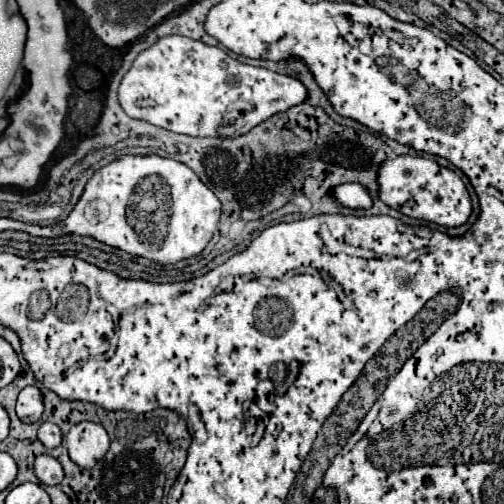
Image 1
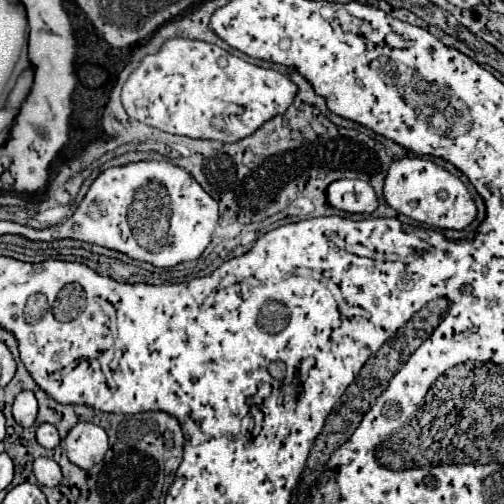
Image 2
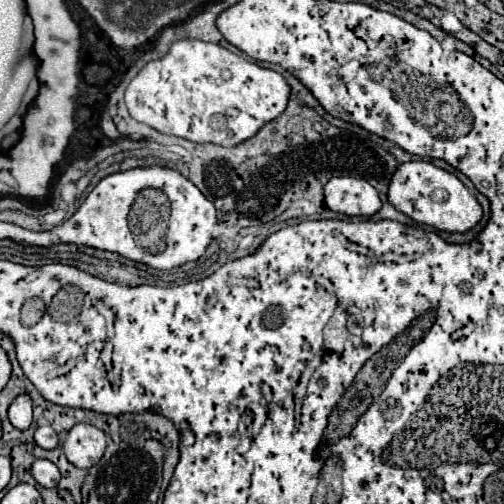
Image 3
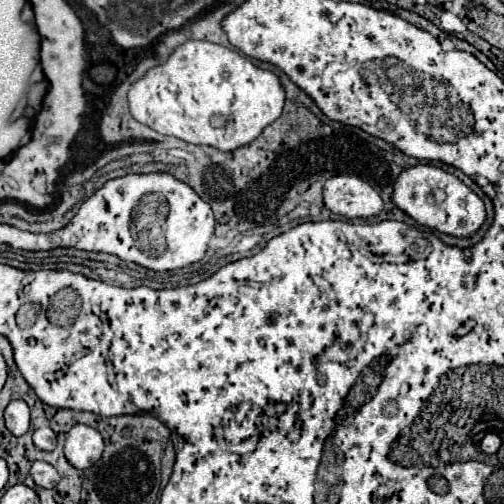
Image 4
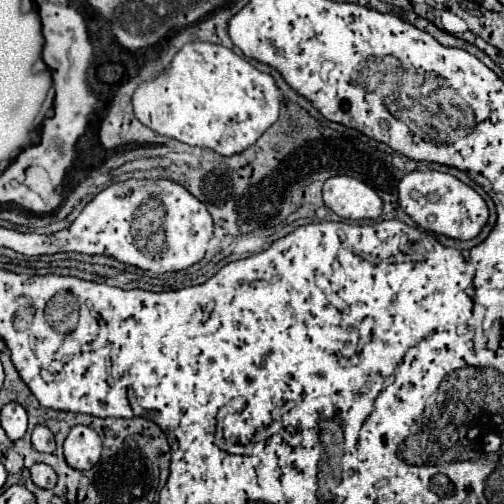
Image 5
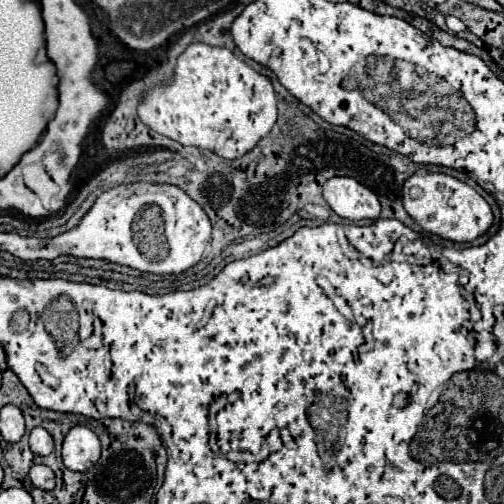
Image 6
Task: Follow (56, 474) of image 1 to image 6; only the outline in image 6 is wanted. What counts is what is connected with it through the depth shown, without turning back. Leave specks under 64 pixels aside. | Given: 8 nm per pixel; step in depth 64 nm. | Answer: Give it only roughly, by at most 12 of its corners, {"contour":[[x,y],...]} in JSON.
{"contour":[[44,464],[30,468],[30,480],[42,490],[54,488],[54,472]]}

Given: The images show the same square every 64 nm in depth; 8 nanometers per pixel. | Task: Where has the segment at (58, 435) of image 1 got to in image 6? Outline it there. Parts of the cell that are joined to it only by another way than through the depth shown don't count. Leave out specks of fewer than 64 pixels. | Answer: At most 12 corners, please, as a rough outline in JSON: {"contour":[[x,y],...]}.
{"contour":[[44,428],[30,432],[30,450],[46,456],[54,450],[54,440]]}

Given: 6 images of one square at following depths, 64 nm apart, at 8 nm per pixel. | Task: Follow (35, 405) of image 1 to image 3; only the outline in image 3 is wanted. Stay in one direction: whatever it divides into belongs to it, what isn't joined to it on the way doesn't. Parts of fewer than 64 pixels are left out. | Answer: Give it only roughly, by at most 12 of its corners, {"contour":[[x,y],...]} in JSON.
{"contour":[[16,396],[8,418],[18,430],[32,424],[32,398]]}

